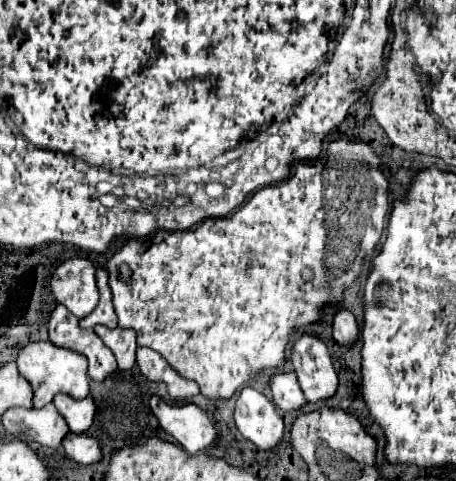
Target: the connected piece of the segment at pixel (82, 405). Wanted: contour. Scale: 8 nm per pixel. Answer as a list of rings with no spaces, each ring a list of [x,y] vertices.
[[[56,395],[54,401],[56,409],[60,411],[60,415],[68,421],[68,427],[72,433],[84,433],[90,425],[92,425],[92,419],[94,419],[94,413],[96,413],[96,407],[92,401],[88,399],[72,399],[70,395]]]

